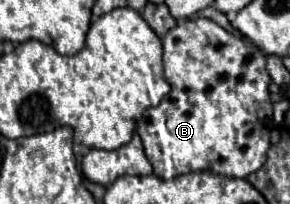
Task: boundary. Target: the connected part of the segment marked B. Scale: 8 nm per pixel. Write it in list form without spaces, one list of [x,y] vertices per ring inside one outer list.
[[[187,19],[183,25],[173,27],[165,37],[163,37],[163,69],[165,69],[165,79],[171,83],[171,93],[153,109],[147,109],[143,113],[143,117],[137,121],[137,133],[143,141],[147,159],[153,165],[153,173],[161,179],[172,180],[179,175],[191,173],[191,171],[213,171],[219,175],[227,175],[227,177],[249,177],[253,171],[257,171],[267,157],[267,149],[269,149],[269,131],[265,129],[265,119],[271,119],[271,101],[269,101],[269,73],[265,71],[265,55],[255,47],[255,45],[247,45],[243,39],[227,33],[223,27],[219,27],[217,23],[213,23],[211,19]]]

